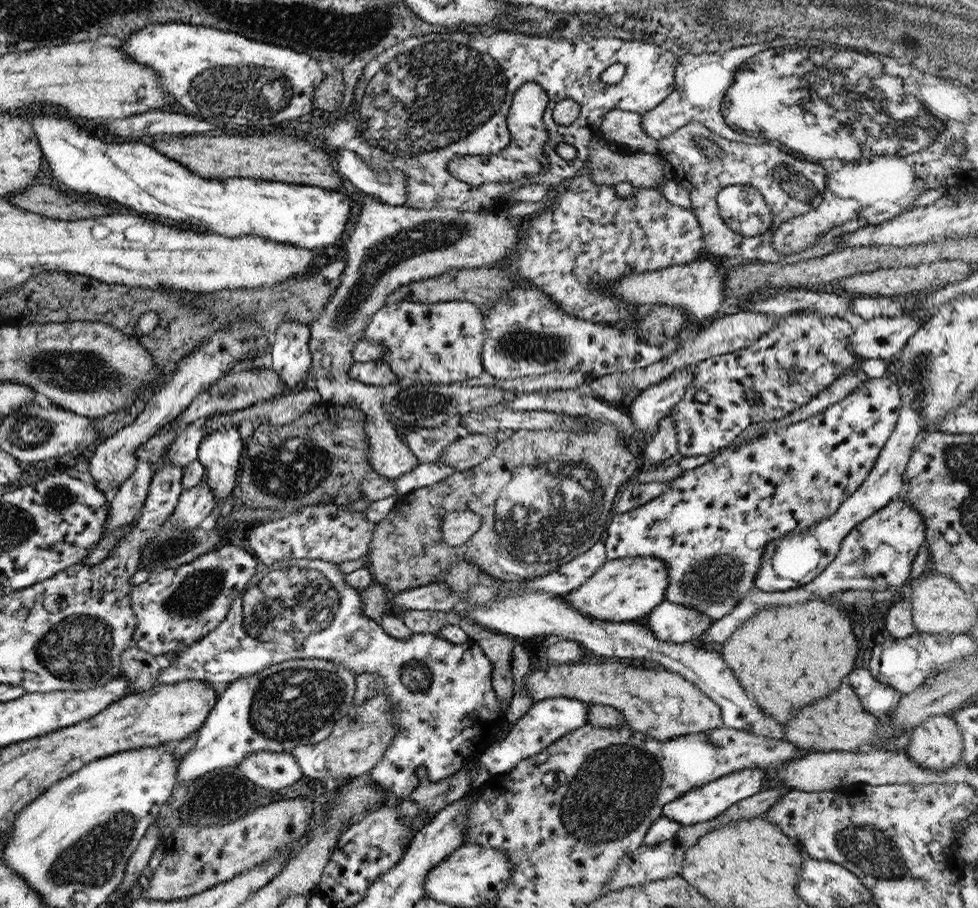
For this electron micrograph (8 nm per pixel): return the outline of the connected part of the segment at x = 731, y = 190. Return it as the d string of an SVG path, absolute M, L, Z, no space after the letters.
M731 185L716 194L721 220L741 236L759 235L770 228L771 209L751 185Z

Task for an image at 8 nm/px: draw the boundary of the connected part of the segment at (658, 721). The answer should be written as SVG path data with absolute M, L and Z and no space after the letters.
M598 659L585 664L569 666L548 664L545 670L532 670L526 680L526 689L532 694L534 702L551 697L563 697L614 708L623 715L630 729L642 732L655 740L665 741L675 736L705 732L722 726L717 704L681 675L663 668L649 670L635 668L628 664L618 664L614 659L609 661Z

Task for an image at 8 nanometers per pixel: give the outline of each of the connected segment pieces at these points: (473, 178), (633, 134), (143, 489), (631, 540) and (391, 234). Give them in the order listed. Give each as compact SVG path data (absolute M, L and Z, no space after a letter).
M524 82L513 93L508 113L506 114L506 126L511 135L511 142L497 154L481 156L480 154L466 154L452 158L447 165L447 170L461 182L480 185L488 182L521 183L529 181L539 174L550 155L545 155L548 130L542 114L548 103L548 98L543 89L534 82Z
M623 109L605 112L601 119L601 137L621 146L629 147L635 152L657 152L656 140L643 134L641 130L641 114Z
M138 460L129 479L109 497L107 518L104 520L105 530L101 537L107 537L115 528L134 520L145 503L153 475L151 464L145 460Z
M864 358L861 359L858 367L868 378L853 392L850 392L847 396L835 402L835 404L821 409L821 412L813 413L805 418L805 420L800 420L789 424L789 426L776 428L772 431L765 429L763 432L759 431L757 436L744 443L739 443L732 447L721 447L716 451L716 455L712 456L712 459L705 461L705 464L701 464L701 466L697 466L693 470L684 470L683 474L671 480L667 489L661 491L657 498L653 498L653 500L638 508L611 515L606 525L606 533L603 536L606 560L615 560L625 556L654 556L658 560L662 560L666 566L668 581L664 590L664 600L674 602L675 604L682 604L687 608L694 608L695 611L711 617L713 621L720 620L723 616L729 614L731 609L747 592L754 588L754 578L758 573L757 569L760 567L762 554L764 554L767 544L794 530L811 528L820 520L825 520L828 516L831 516L841 505L841 502L849 498L852 492L855 492L864 482L867 474L869 474L869 471L874 466L874 462L879 456L885 441L888 439L893 428L895 428L900 409L900 392L895 382L887 375L890 368L889 362L881 358Z
M359 193L359 213L353 220L353 231L346 234L345 267L339 284L331 293L330 299L324 304L321 314L306 323L309 329L308 351L310 356L310 374L312 374L313 388L319 391L323 400L329 400L336 405L357 407L365 416L364 431L368 438L368 462L372 475L383 476L387 479L397 479L405 472L415 469L419 464L417 458L411 454L408 446L394 432L394 427L381 410L383 397L382 387L363 384L353 380L348 375L350 364L354 363L352 348L364 336L365 327L371 322L371 317L377 310L387 304L386 296L404 284L427 280L431 277L443 275L450 268L481 268L491 266L508 258L515 253L515 246L522 241L525 222L513 224L502 212L478 213L458 211L452 208L416 209L405 206L389 206L381 202L376 196Z

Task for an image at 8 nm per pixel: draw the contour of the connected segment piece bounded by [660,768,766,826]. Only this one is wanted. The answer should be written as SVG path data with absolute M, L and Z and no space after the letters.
M744 768L720 776L711 782L704 783L697 788L692 788L678 796L675 800L664 804L661 809L660 816L664 816L671 822L681 824L681 826L694 825L704 823L706 820L715 818L720 815L726 808L732 804L747 798L748 796L757 794L765 787L764 769L761 768Z

